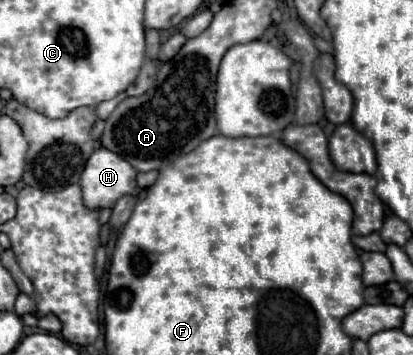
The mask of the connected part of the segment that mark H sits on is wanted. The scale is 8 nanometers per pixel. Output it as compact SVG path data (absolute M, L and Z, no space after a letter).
M103 146L97 148L81 174L85 206L113 208L121 196L135 192L135 176L137 170L125 158Z

